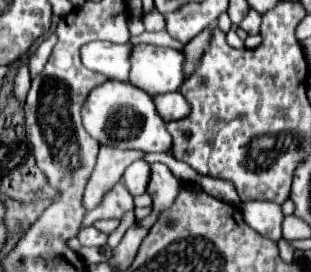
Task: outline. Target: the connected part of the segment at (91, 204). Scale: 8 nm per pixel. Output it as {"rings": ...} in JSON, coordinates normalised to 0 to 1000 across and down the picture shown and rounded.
{"rings":[[[325,537],[318,574],[312,574],[312,603],[299,618],[299,640],[280,669],[280,684],[273,684],[267,765],[299,772],[305,757],[318,757],[318,743],[331,735],[344,699],[357,699],[357,684],[370,684],[389,662],[402,618],[453,574],[460,574],[460,559]]]}

